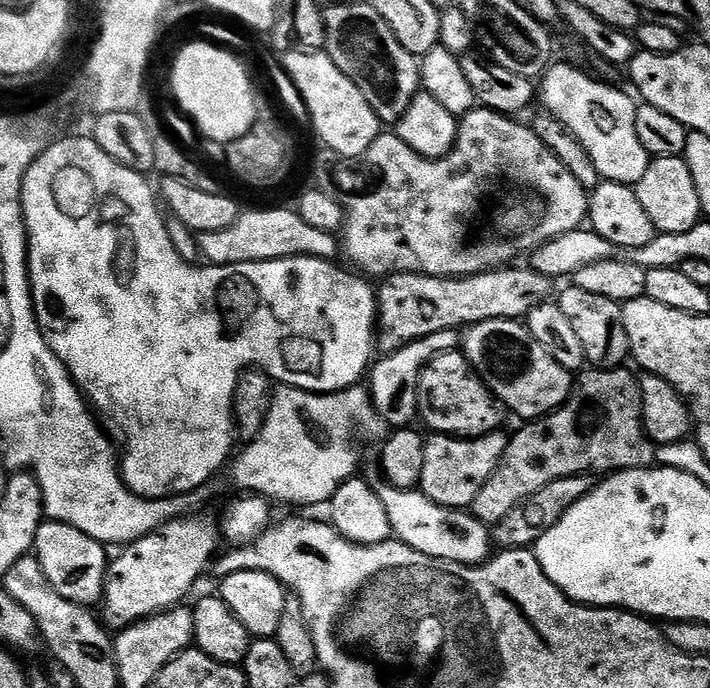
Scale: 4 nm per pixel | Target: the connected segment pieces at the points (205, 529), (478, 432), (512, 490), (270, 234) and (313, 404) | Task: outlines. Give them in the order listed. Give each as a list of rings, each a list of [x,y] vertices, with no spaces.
[[[205,514],[188,516],[177,515],[164,521],[160,528],[155,528],[150,534],[133,540],[119,549],[117,556],[113,555],[108,562],[108,573],[104,579],[104,594],[102,597],[102,620],[109,629],[123,630],[145,620],[147,616],[154,616],[157,612],[166,612],[185,603],[184,600],[192,592],[196,579],[208,568],[208,563],[213,563],[217,555],[218,542],[220,543],[220,528],[216,519]]]
[[[460,350],[433,356],[420,375],[416,387],[416,406],[419,419],[424,419],[425,426],[432,428],[428,430],[436,434],[471,438],[484,436],[487,432],[497,431],[501,427],[501,409],[497,401],[480,377],[472,371],[463,351]]]
[[[627,367],[601,368],[588,370],[575,381],[572,395],[555,409],[551,414],[543,418],[533,419],[520,433],[509,439],[504,457],[494,474],[478,490],[478,498],[470,506],[470,511],[477,520],[486,525],[494,525],[502,522],[514,506],[518,506],[530,494],[542,490],[542,486],[550,486],[558,478],[567,476],[583,476],[585,474],[615,474],[625,468],[650,468],[656,464],[656,448],[648,433],[644,431],[644,419],[640,416],[640,402],[638,399],[638,384],[627,372]]]
[[[260,208],[257,212],[241,211],[240,217],[237,218],[230,226],[226,226],[226,230],[210,230],[209,232],[199,233],[200,255],[209,265],[214,264],[245,264],[246,262],[262,262],[263,260],[281,260],[282,258],[290,258],[291,256],[313,256],[319,260],[332,260],[335,252],[338,252],[338,240],[331,232],[323,232],[317,230],[315,226],[310,226],[310,222],[306,222],[301,218],[299,211],[288,208]]]
[[[287,386],[279,387],[271,397],[269,401],[269,408],[265,422],[263,422],[263,428],[259,435],[255,437],[253,441],[249,441],[245,446],[244,450],[235,457],[232,468],[232,480],[240,488],[239,491],[249,492],[255,495],[260,495],[264,499],[278,504],[282,502],[284,504],[290,502],[296,506],[320,506],[325,505],[332,499],[334,493],[339,490],[342,484],[348,479],[351,479],[357,472],[355,472],[358,466],[358,458],[352,448],[354,446],[354,438],[356,434],[362,431],[364,428],[370,426],[376,422],[376,415],[372,410],[371,397],[369,391],[362,386],[353,386],[346,388],[340,392],[334,393],[310,393],[302,391],[300,388],[290,388]]]

